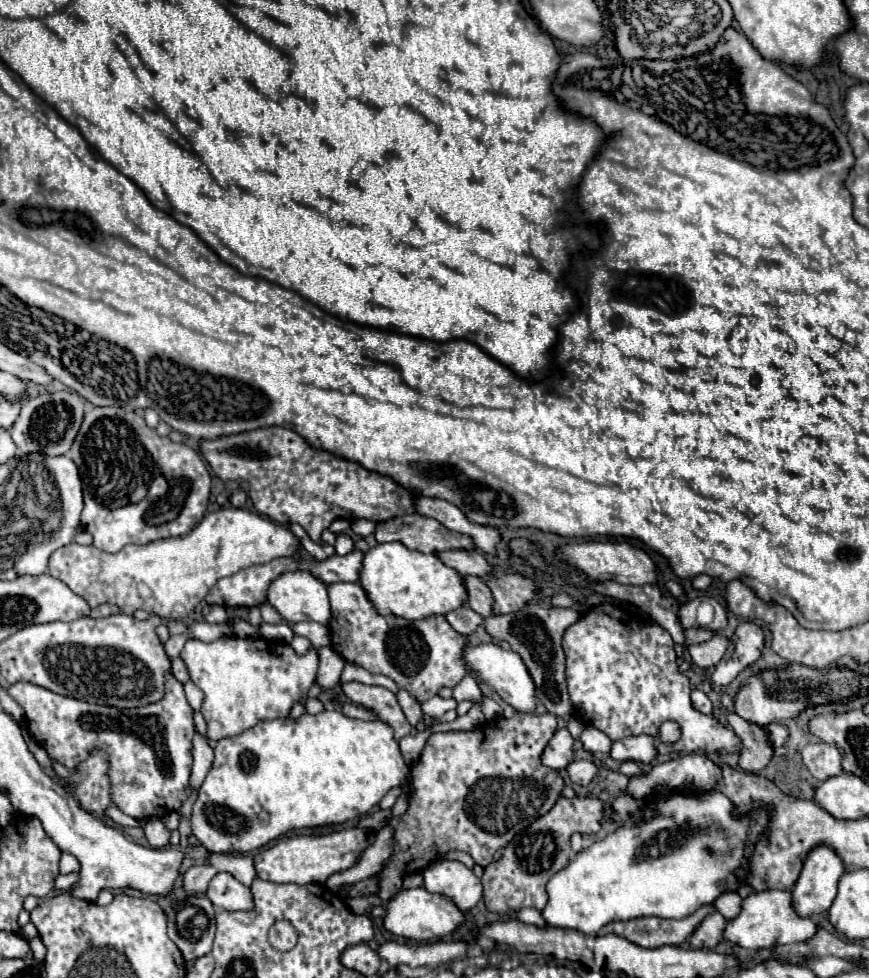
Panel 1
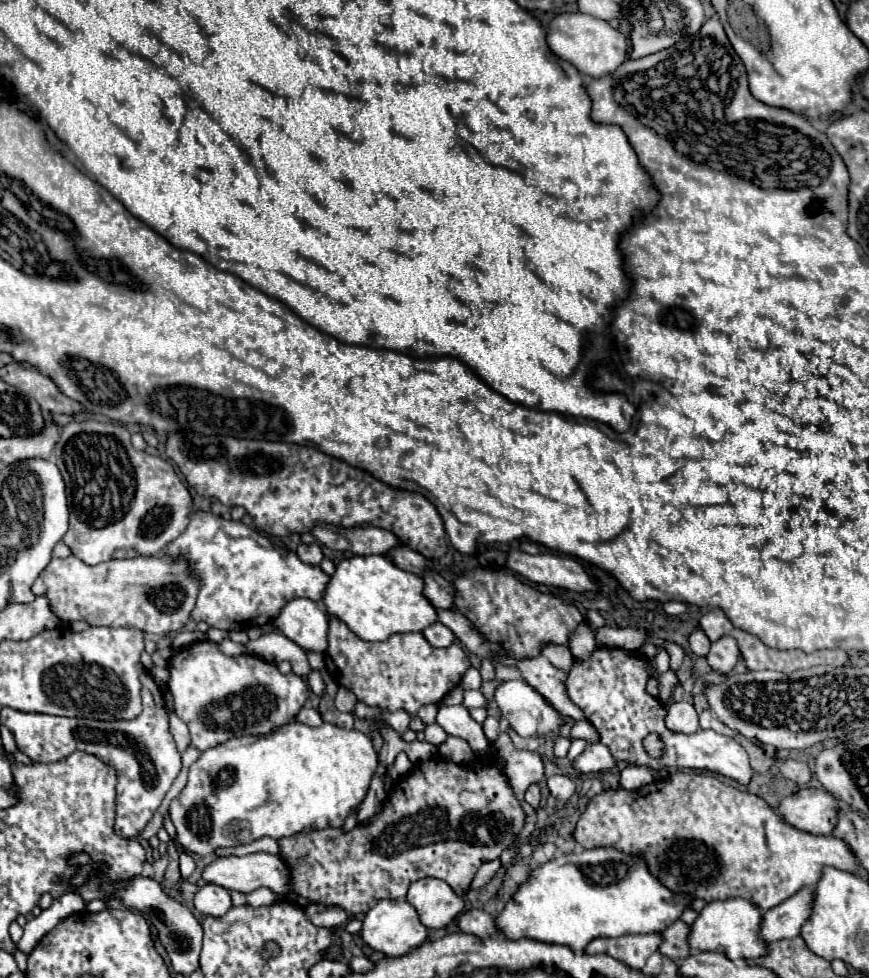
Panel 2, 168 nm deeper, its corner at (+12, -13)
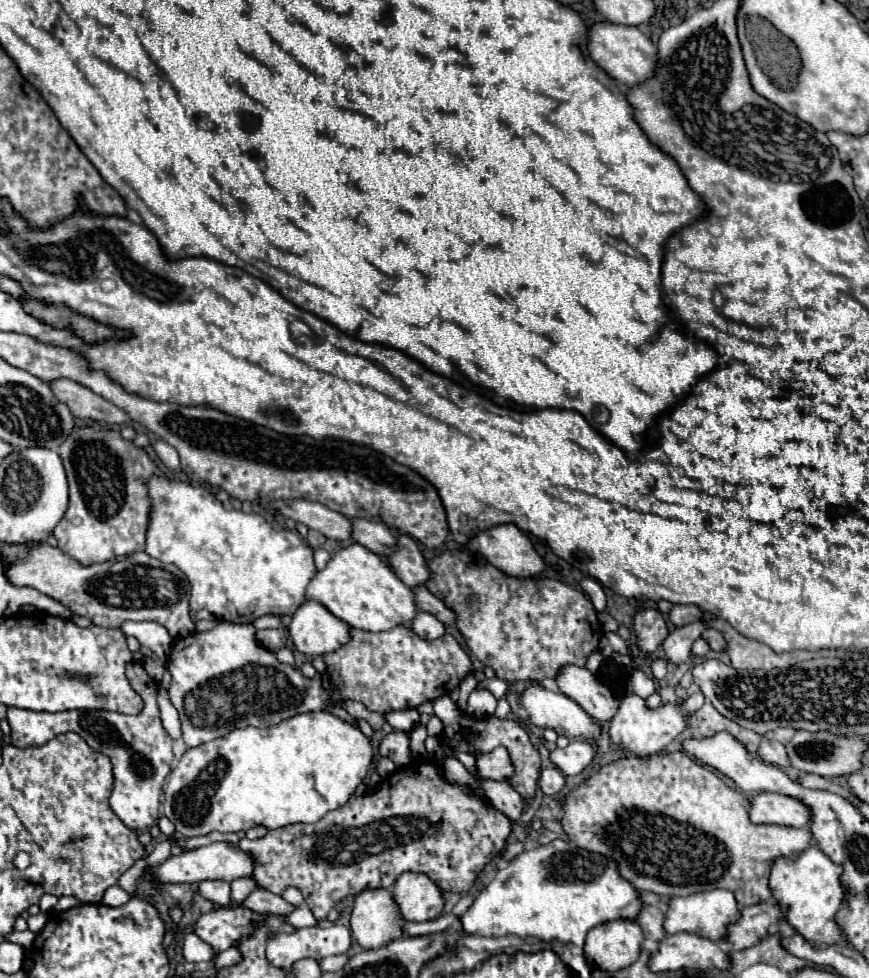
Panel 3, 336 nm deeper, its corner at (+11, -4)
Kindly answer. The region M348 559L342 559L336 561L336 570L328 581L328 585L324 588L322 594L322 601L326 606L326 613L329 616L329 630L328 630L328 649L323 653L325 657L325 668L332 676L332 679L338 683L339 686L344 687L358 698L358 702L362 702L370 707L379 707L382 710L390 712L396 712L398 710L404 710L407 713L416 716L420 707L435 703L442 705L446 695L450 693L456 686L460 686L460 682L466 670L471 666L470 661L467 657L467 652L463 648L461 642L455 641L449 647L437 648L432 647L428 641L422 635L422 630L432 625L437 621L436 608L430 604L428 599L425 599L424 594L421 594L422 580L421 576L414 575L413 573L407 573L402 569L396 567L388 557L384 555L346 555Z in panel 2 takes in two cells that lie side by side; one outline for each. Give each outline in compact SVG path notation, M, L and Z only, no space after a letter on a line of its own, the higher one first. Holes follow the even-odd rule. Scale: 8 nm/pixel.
M346 555L348 559L336 561L336 570L324 588L322 601L326 606L329 617L341 619L343 623L354 632L357 637L368 642L385 641L395 633L422 632L426 627L437 621L436 608L421 594L421 576L407 573L396 567L388 557L384 555Z
M329 617L328 649L323 655L325 668L332 679L339 686L352 691L358 702L390 712L404 710L413 716L416 716L420 707L424 705L431 703L442 705L446 695L456 686L460 686L462 676L471 666L461 642L455 641L449 647L437 648L426 641L422 632L410 632L395 633L385 641L372 643L357 637L341 619L336 617Z

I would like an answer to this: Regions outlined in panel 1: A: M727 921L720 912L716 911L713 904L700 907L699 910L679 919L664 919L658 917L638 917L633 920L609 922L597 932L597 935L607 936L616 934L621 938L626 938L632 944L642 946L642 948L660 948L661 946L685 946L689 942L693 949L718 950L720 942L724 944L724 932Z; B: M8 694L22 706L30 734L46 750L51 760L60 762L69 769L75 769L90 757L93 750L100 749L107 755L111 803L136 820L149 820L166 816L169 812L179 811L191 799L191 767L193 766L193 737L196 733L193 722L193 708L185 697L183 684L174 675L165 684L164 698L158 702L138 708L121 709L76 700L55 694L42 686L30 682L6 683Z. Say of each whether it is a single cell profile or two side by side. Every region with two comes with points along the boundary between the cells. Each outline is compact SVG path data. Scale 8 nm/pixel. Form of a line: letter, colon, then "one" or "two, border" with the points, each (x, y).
A: two, border (717, 911), (708, 915), (695, 928), (688, 941)
B: one

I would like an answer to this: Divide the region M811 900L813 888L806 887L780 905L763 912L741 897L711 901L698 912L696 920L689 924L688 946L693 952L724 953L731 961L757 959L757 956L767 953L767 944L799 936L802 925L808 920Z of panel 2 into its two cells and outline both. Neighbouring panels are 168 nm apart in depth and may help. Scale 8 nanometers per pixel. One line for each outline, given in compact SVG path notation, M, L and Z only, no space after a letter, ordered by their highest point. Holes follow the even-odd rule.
M806 887L785 899L780 905L762 912L760 939L770 944L780 939L799 936L802 925L808 920L813 888Z
M741 897L711 901L698 912L696 920L689 924L688 946L693 952L724 953L731 961L757 959L757 956L765 955L768 951L767 943L760 939L761 919L762 911Z

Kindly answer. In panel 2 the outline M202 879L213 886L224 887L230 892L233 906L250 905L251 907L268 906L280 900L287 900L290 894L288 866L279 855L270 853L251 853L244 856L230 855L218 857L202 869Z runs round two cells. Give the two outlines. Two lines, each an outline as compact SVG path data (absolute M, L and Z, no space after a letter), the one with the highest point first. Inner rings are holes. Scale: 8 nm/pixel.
M251 853L244 856L230 855L229 857L218 857L210 865L202 869L202 879L206 883L213 883L213 886L224 887L225 890L239 891L239 893L252 893L260 887L276 892L277 895L288 896L289 891L289 873L288 866L280 859L279 855L270 853Z
M260 887L252 893L239 893L239 891L230 892L233 906L250 905L251 907L268 906L280 900L287 900L287 896L277 895L276 892L268 889L268 887Z

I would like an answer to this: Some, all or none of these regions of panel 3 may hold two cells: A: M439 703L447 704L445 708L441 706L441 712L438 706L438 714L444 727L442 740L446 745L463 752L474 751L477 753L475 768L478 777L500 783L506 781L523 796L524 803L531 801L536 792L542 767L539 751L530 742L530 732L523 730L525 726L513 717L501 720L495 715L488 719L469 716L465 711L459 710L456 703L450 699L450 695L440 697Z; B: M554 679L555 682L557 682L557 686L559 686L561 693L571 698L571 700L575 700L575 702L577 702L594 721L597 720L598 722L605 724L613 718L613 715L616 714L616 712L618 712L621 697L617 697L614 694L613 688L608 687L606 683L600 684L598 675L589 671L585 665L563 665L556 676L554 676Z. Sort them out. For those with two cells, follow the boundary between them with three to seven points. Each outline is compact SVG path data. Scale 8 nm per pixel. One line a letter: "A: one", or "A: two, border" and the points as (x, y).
A: two, border (477, 753), (489, 751), (501, 745), (508, 752), (514, 770), (514, 773), (506, 781)
B: one

